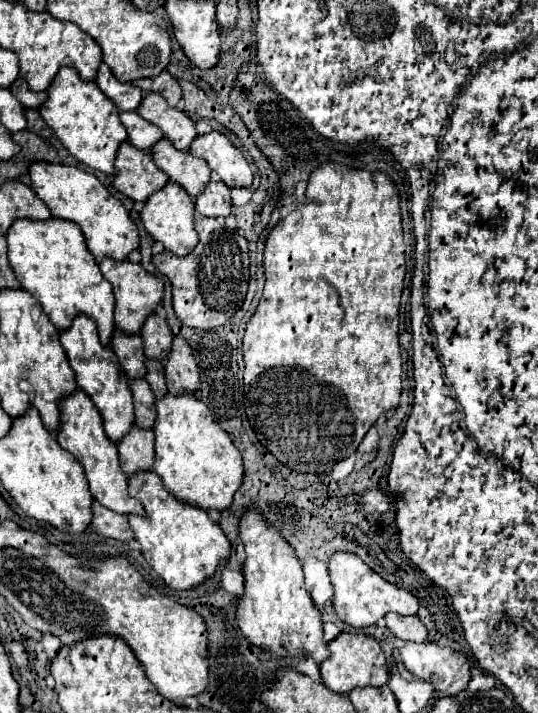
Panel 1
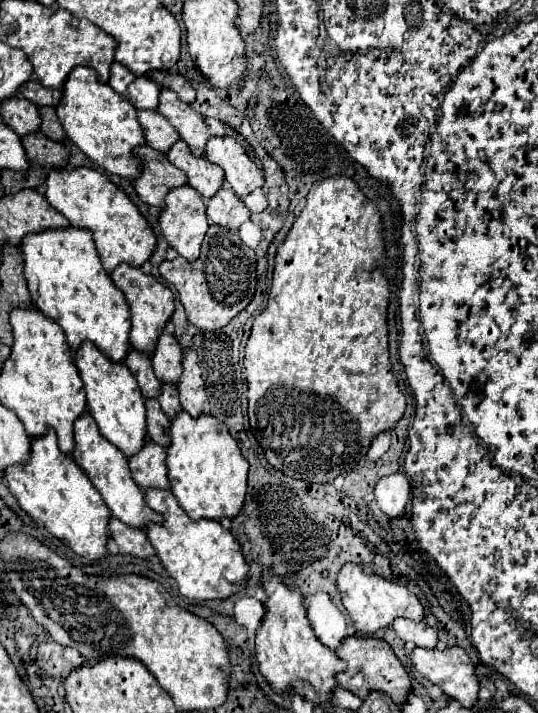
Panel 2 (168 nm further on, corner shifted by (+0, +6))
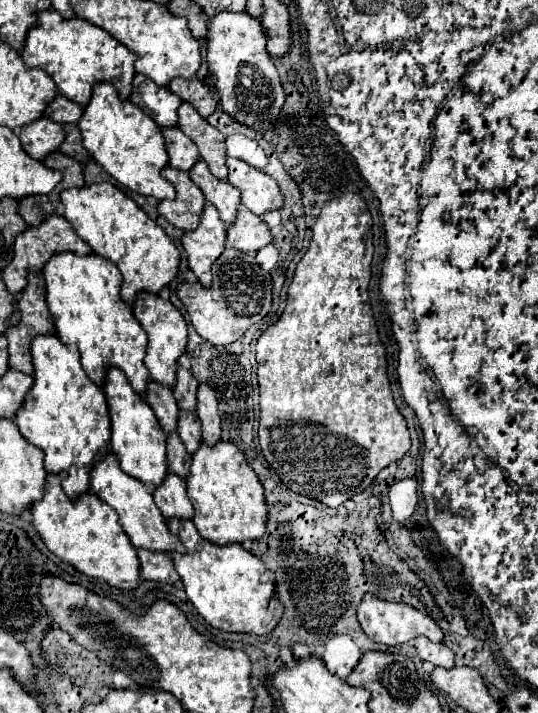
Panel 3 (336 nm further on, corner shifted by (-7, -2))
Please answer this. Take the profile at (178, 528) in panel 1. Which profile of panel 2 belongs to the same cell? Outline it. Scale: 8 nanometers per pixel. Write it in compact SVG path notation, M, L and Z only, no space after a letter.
M147 490L145 502L155 512L165 514L163 524L149 524L147 536L183 596L191 600L225 600L239 594L247 580L249 564L241 552L241 544L229 530L213 520L189 520L169 490Z

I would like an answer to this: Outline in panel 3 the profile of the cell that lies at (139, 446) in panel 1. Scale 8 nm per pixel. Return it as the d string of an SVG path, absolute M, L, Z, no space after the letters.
M168 472L164 482L154 488L152 498L166 518L192 518L192 502L188 500L184 480L178 474Z

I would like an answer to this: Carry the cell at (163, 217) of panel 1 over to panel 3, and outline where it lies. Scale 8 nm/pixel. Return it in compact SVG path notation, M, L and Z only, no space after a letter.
M206 202L200 212L200 224L182 236L182 246L188 254L188 266L198 280L208 288L212 284L212 262L224 250L226 224L218 218L216 208Z

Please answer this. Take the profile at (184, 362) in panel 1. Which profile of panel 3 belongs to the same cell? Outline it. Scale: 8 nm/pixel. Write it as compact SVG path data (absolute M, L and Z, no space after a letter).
M204 382L198 386L196 414L202 422L202 440L206 444L216 444L220 440L220 416L218 416L218 408L216 408L214 390Z

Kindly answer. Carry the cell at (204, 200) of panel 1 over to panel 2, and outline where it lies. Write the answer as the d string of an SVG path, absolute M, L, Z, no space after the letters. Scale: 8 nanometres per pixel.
M221 188L207 204L207 216L213 224L229 228L229 230L239 230L243 222L249 220L251 212L243 204L243 200L229 188Z

